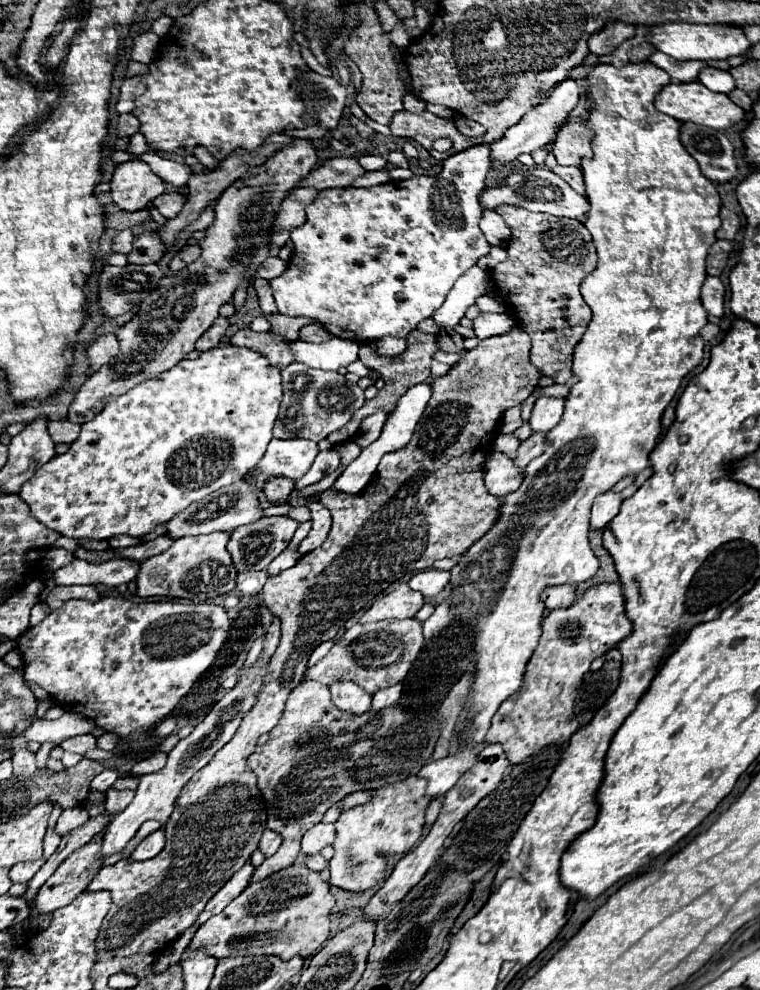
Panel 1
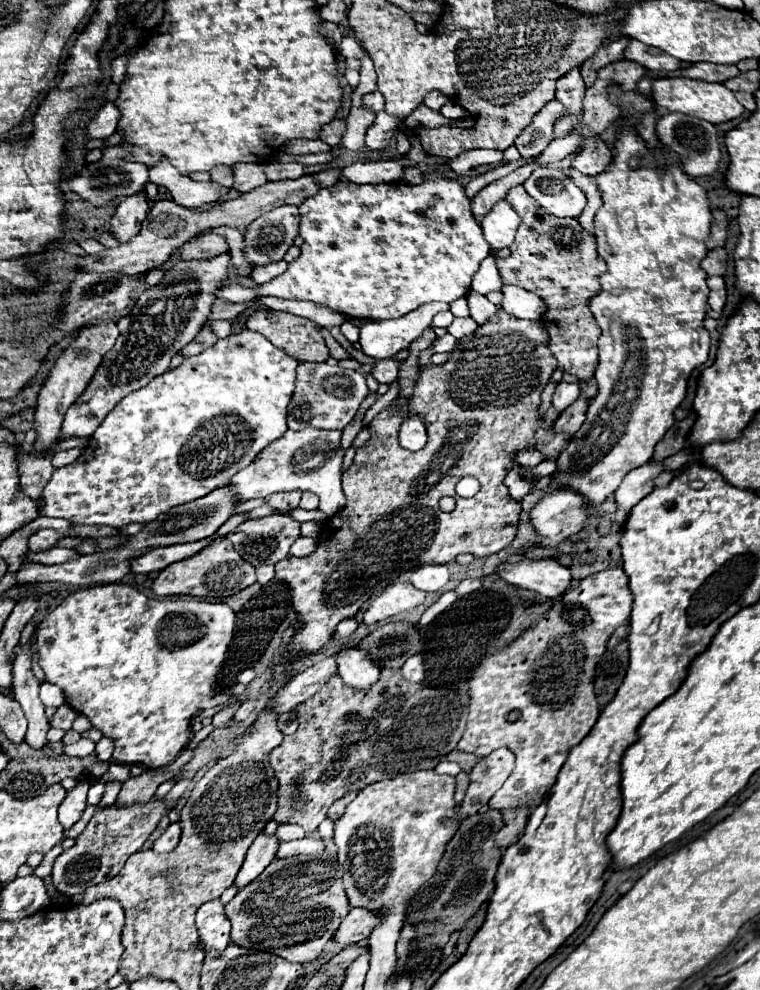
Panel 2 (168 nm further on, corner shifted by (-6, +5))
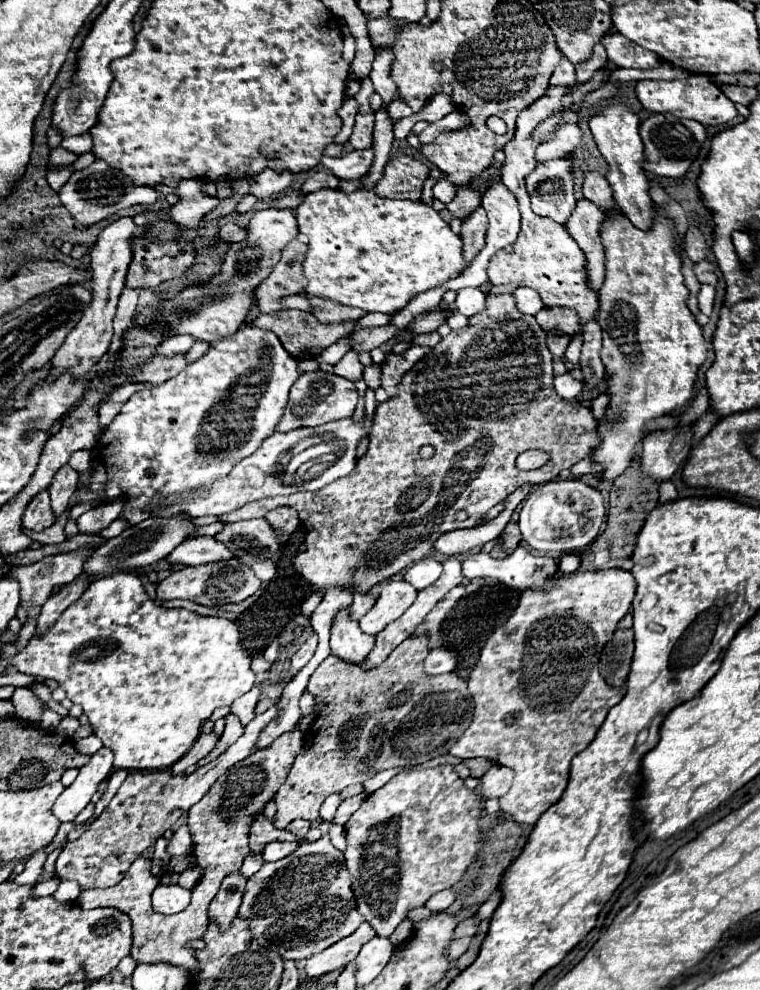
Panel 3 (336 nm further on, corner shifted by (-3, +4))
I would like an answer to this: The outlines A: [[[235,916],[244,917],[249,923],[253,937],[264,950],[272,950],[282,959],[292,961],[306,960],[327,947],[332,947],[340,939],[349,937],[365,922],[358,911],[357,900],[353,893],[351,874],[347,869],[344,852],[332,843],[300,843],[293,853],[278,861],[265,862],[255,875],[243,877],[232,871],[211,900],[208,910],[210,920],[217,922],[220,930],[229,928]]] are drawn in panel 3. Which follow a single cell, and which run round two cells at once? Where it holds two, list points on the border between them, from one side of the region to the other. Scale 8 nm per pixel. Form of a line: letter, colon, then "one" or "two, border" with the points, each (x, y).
A: two, border (248, 878), (243, 898), (238, 906), (238, 915)

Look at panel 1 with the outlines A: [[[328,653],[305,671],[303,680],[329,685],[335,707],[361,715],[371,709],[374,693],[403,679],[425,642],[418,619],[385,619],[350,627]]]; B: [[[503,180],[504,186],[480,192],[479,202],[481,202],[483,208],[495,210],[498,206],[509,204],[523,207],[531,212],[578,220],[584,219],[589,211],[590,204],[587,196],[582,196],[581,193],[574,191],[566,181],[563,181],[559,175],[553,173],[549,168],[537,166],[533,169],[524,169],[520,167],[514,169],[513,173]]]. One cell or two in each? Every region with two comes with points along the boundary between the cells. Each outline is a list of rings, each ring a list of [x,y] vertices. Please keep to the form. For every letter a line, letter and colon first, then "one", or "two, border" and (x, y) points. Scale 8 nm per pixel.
A: two, border (328, 684), (339, 678), (347, 678), (350, 681), (355, 681), (372, 696)
B: one

